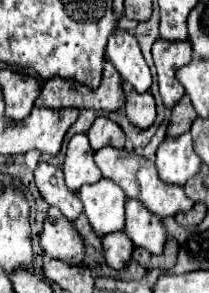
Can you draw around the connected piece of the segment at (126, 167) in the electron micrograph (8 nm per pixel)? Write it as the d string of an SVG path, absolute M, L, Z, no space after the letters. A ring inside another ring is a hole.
M101 148L95 152L95 164L99 166L99 170L103 172L105 178L117 182L123 192L127 194L127 198L137 198L141 200L151 212L155 212L161 218L167 216L175 216L177 212L187 212L193 208L193 200L189 200L189 196L185 196L185 188L177 188L177 184L165 184L159 176L157 176L157 168L151 160L139 156L135 152L127 152L125 148Z

